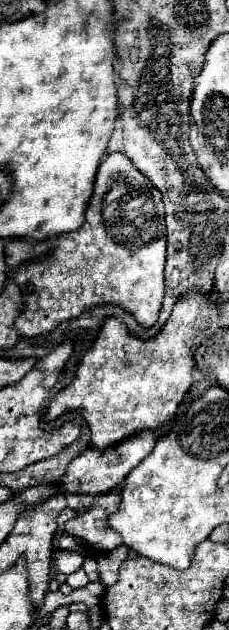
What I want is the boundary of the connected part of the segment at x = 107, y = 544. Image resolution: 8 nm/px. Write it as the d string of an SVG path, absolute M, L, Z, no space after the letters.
M98 495L96 503L88 511L78 511L74 519L66 523L66 533L80 539L86 547L98 553L108 553L122 545L122 537L108 527L110 513L116 513L120 495Z

